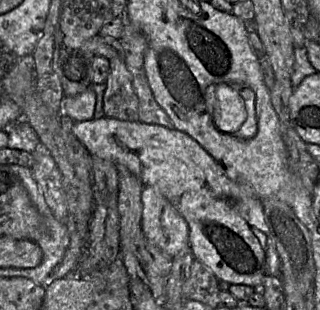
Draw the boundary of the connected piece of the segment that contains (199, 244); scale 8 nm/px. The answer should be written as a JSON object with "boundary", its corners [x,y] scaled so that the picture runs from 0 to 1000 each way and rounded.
{"boundary":[[[322,377],[313,384],[284,384],[272,390],[231,394],[225,426],[238,445],[259,465],[288,506],[306,506],[325,516],[347,519],[363,535],[388,535],[409,558],[425,565],[447,590],[450,600],[472,600],[494,613],[575,700],[591,735],[591,794],[600,806],[609,835],[619,835],[634,852],[659,868],[681,903],[700,903],[722,916],[753,916],[784,923],[797,932],[813,932],[838,916],[869,916],[878,897],[878,845],[869,813],[863,806],[859,777],[841,745],[838,726],[828,710],[825,671],[819,645],[794,623],[775,597],[747,594],[719,577],[694,535],[669,516],[653,494],[600,442],[575,426],[550,416],[522,416],[491,400],[456,400],[441,390],[406,394],[369,387],[344,377]]]}

